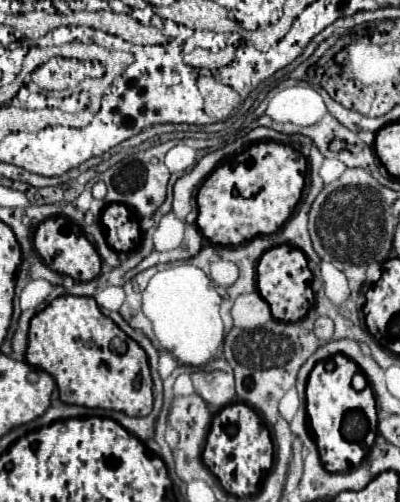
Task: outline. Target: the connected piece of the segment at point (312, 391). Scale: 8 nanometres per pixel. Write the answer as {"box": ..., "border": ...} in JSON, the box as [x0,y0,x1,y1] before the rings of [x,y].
{"box":[307,354,377,472],"border":[[[335,354],[315,364],[307,380],[307,414],[315,434],[315,444],[327,472],[345,472],[361,464],[377,436],[375,396],[369,386],[355,390],[351,380],[359,372],[357,364],[343,354]]]}

